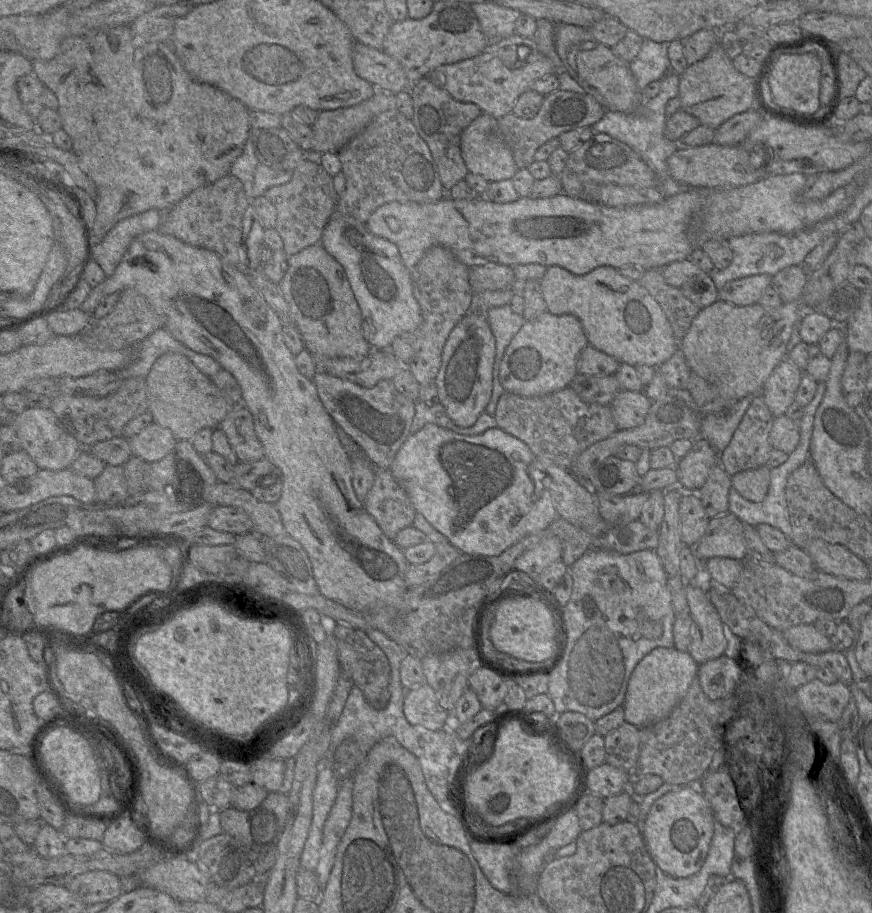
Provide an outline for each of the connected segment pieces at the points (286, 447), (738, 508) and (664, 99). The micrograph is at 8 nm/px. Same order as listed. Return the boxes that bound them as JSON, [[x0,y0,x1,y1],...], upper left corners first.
[[79,230,409,611],[728,382,826,538],[592,75,685,197]]

